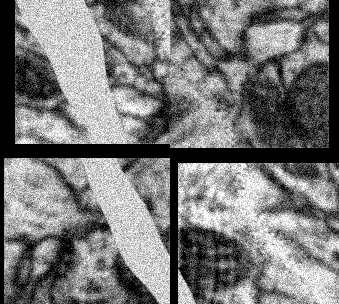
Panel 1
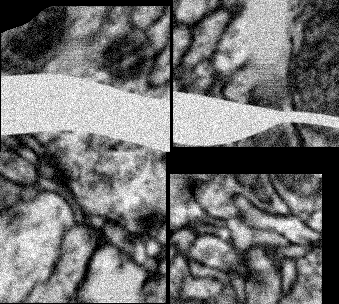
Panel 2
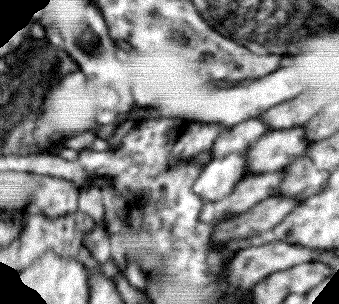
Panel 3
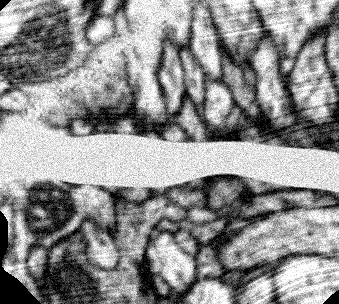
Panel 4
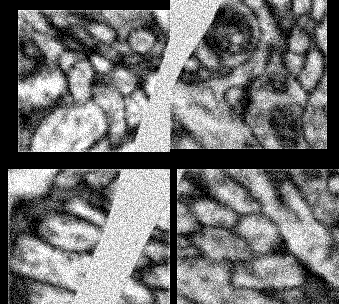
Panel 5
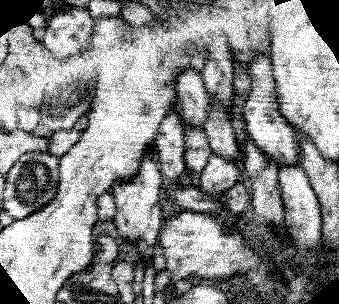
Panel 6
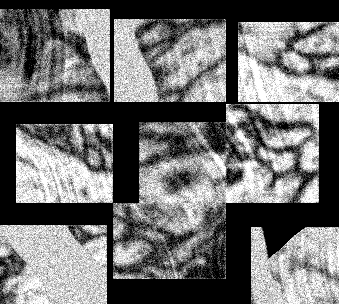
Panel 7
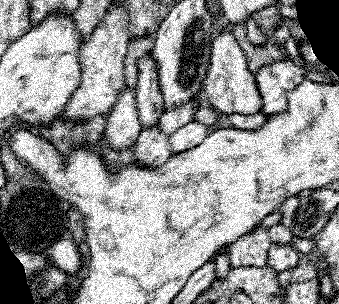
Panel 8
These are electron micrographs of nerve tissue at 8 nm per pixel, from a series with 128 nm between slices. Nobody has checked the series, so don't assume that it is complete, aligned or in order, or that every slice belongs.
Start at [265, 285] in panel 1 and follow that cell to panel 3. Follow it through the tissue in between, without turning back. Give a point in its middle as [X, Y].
[250, 191]

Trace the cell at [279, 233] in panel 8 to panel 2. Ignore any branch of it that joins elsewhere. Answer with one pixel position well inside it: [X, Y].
[316, 222]

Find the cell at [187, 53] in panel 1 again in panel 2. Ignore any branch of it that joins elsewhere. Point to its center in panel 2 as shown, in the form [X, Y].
[216, 252]

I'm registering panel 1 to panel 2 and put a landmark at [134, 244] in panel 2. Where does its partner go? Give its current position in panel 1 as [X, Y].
[158, 95]

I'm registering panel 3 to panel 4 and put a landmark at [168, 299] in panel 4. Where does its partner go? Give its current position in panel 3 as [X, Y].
[39, 163]

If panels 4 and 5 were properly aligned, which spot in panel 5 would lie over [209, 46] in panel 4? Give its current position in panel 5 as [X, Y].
[237, 257]

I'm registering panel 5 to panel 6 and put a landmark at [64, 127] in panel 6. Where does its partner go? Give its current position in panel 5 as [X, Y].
[264, 83]

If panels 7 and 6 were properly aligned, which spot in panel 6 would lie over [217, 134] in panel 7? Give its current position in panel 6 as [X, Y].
[267, 48]

